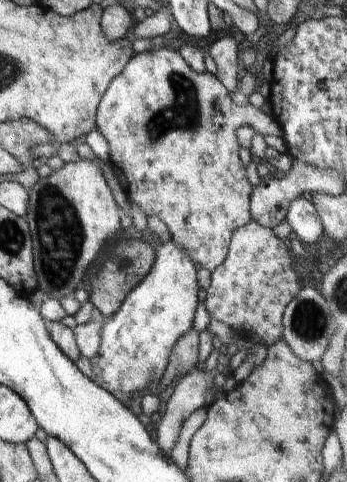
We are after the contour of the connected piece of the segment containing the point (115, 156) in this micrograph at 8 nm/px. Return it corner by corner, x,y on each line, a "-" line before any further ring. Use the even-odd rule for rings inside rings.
151,49
144,53
135,54
130,58
123,72
111,81
109,88
103,95
98,113
96,116
96,126
109,142
111,154
111,166
120,176
119,185
123,188
129,203
135,202
147,217
159,217
167,226
173,243
187,251
187,255
191,257
191,261
199,263
203,269
214,272
215,269
223,263
226,258
232,233
247,225
247,222
252,220
250,214
250,198
253,187
250,185
246,177
246,167
243,166
239,158
241,149
239,141
235,138
235,131
243,125
253,127
253,130
263,136
272,135
283,138
283,131
280,129
278,120
272,115
264,113
261,109
257,109
252,104
239,106
233,103
229,91
221,84
221,81
208,72
199,74
181,58
179,52
171,51
170,49

